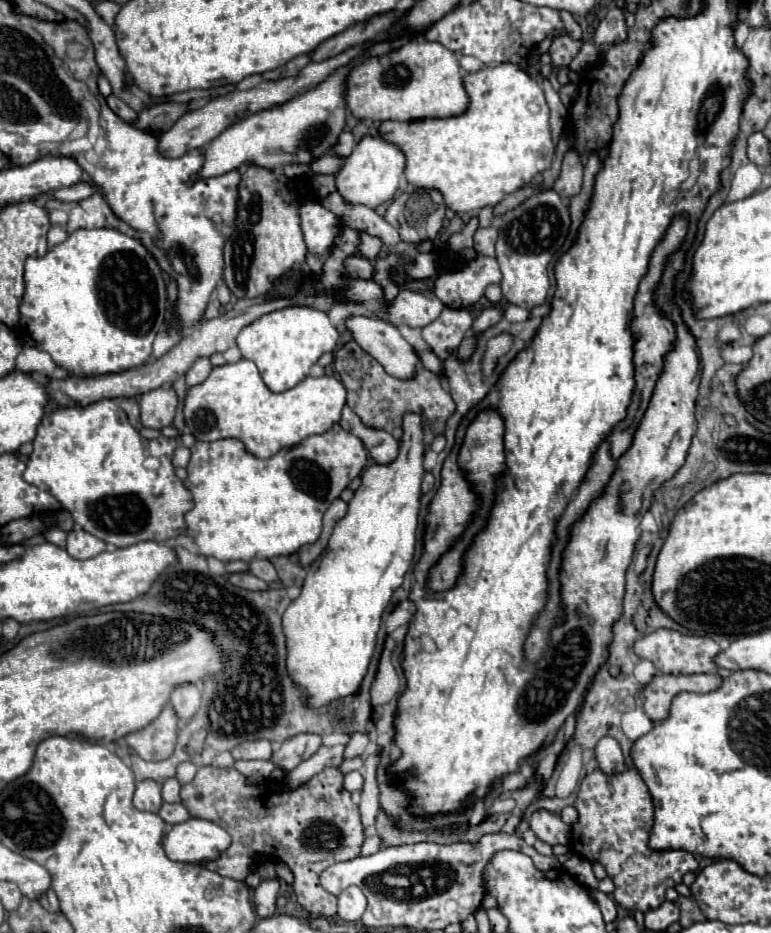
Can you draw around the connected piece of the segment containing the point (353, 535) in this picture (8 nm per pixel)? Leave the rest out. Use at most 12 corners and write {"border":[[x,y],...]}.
{"border":[[420,414],[372,464],[282,628],[310,706],[366,676],[414,558]]}

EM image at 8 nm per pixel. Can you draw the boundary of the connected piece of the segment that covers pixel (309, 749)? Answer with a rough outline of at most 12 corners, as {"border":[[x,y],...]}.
{"border":[[298,734],[274,750],[270,762],[294,770],[320,748],[320,736]]}

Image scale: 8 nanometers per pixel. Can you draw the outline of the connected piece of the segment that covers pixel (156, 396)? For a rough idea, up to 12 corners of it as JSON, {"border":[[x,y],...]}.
{"border":[[170,386],[140,396],[142,426],[170,426],[178,396]]}

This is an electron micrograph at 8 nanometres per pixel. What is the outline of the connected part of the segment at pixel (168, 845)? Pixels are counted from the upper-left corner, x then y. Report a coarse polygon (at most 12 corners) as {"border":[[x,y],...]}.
{"border":[[190,818],[162,838],[176,862],[218,858],[230,834],[214,822]]}

